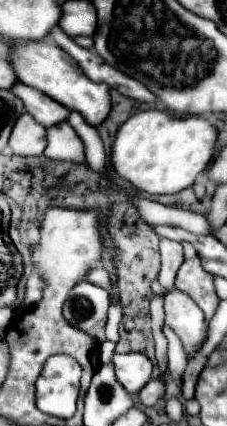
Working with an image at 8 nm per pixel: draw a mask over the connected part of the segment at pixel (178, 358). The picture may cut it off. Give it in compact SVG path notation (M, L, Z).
M164 325L162 330L168 342L167 369L169 376L174 381L180 381L186 369L188 357L182 349L180 339L174 335L172 329Z

